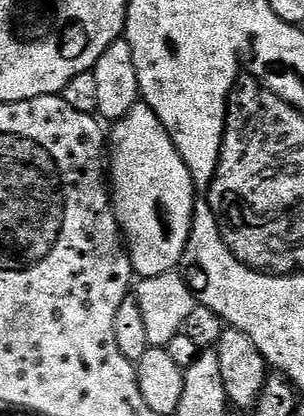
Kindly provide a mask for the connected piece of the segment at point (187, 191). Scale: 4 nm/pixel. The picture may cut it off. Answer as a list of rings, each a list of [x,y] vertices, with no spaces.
[[[143,102],[136,104],[134,106],[134,110],[130,110],[130,114],[126,114],[121,120],[117,120],[111,125],[110,195],[112,198],[112,211],[116,213],[116,221],[120,224],[120,231],[124,237],[124,243],[128,249],[128,257],[132,259],[133,273],[135,273],[137,277],[143,278],[145,276],[157,276],[158,274],[166,274],[167,272],[173,271],[173,269],[175,269],[184,258],[184,251],[188,245],[190,230],[192,229],[194,202],[196,201],[198,190],[190,178],[190,170],[186,170],[186,162],[182,162],[182,158],[174,146],[174,142],[170,138],[170,134],[166,134],[166,126],[162,126],[162,122],[158,122],[158,118],[154,114],[154,110],[150,110],[147,104]]]

